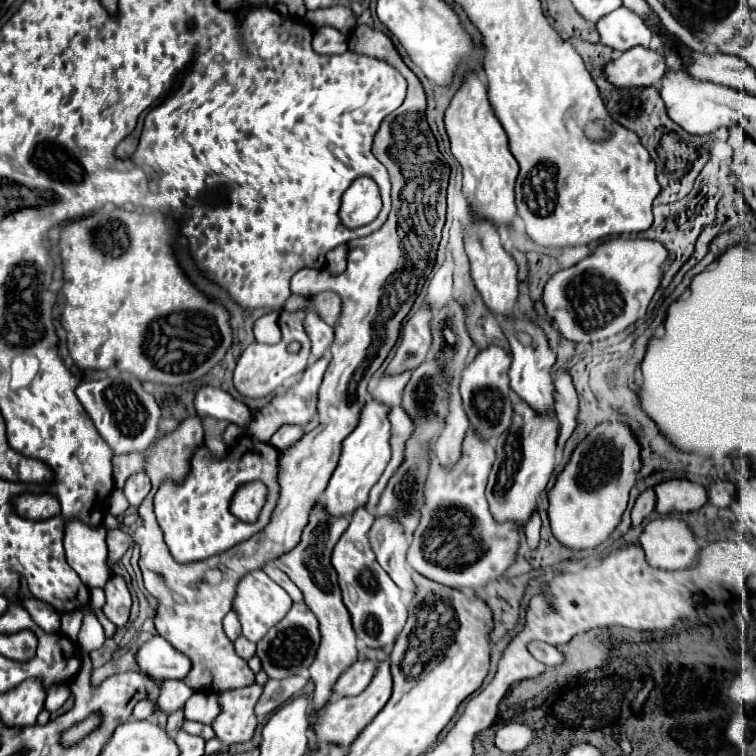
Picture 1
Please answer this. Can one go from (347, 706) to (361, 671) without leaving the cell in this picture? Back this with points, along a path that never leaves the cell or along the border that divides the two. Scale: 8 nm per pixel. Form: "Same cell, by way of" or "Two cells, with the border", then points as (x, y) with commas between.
Two cells, with the border (331, 698), (351, 697), (362, 693), (362, 691), (366, 689), (366, 687), (368, 687), (370, 681), (374, 678), (377, 667), (376, 661)

